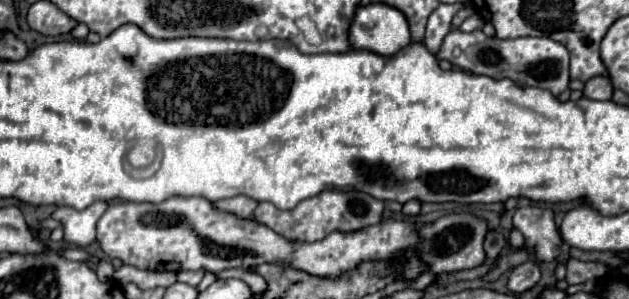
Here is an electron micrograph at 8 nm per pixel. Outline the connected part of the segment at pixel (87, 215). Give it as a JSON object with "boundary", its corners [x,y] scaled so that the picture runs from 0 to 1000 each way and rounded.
{"boundary":[[[151,676],[135,702],[119,702],[110,689],[97,689],[87,702],[84,729],[100,749],[103,809],[113,823],[138,823],[151,803],[151,749],[161,716],[170,702],[167,676]]]}

